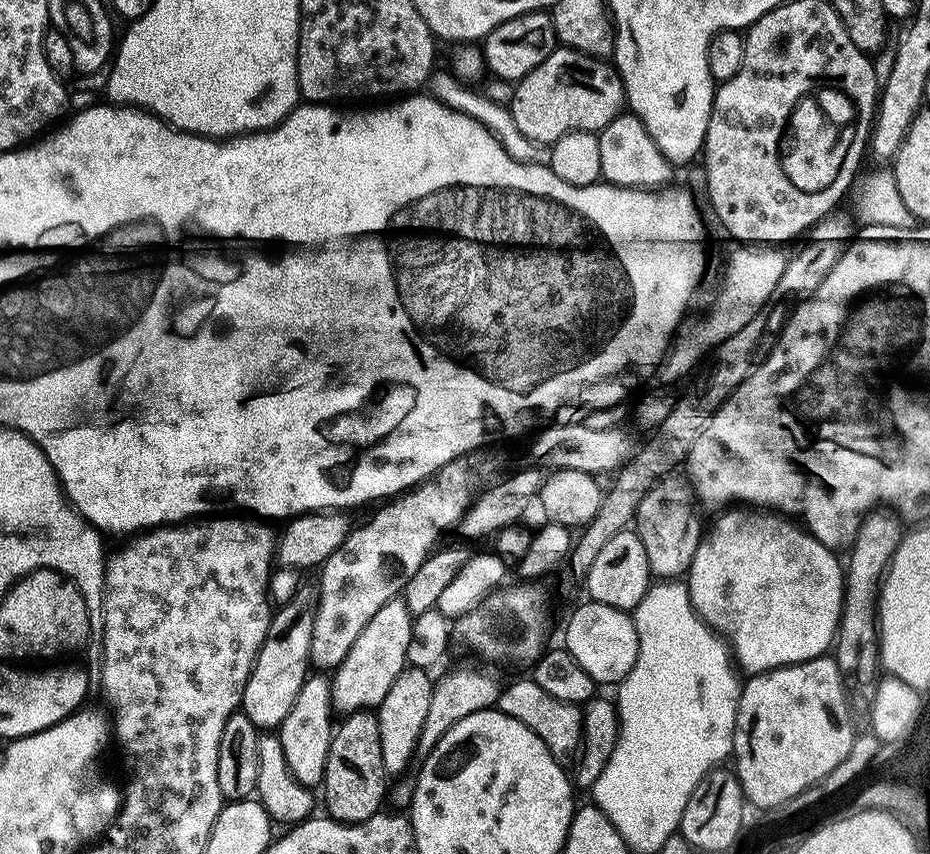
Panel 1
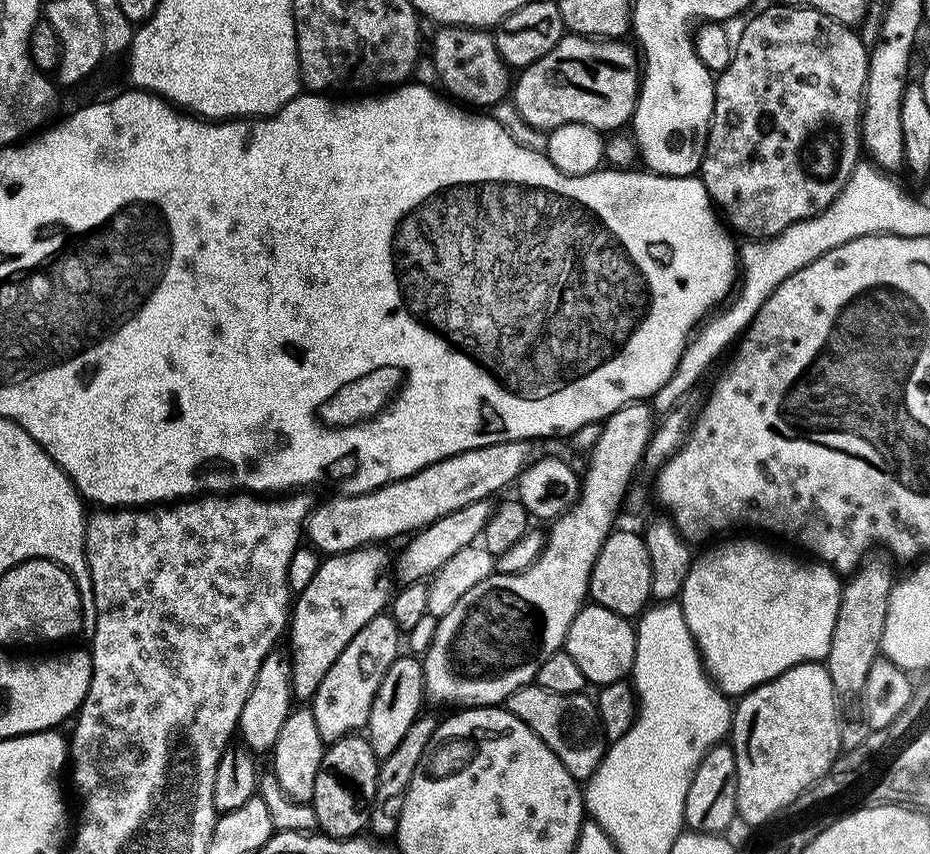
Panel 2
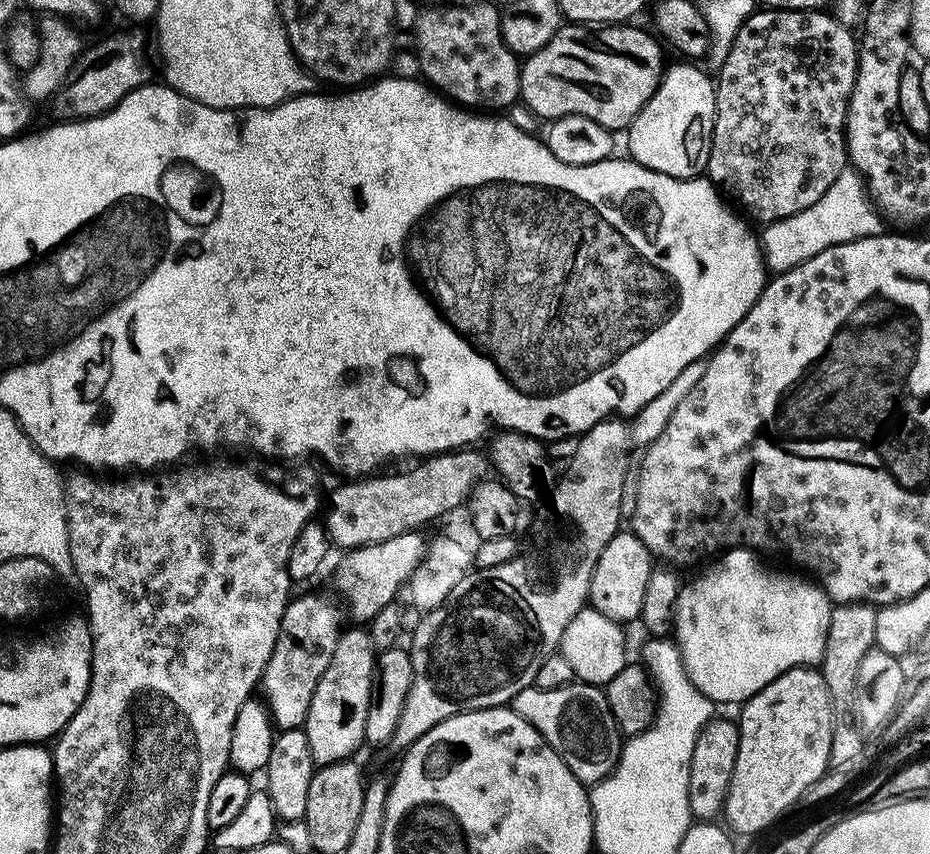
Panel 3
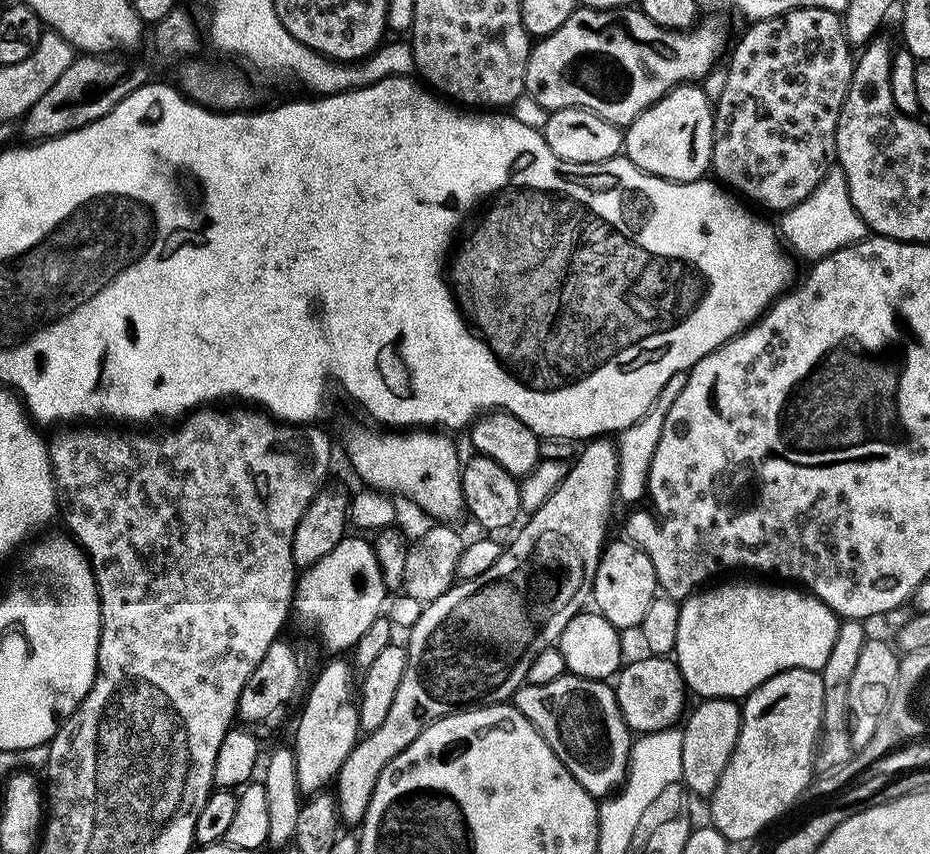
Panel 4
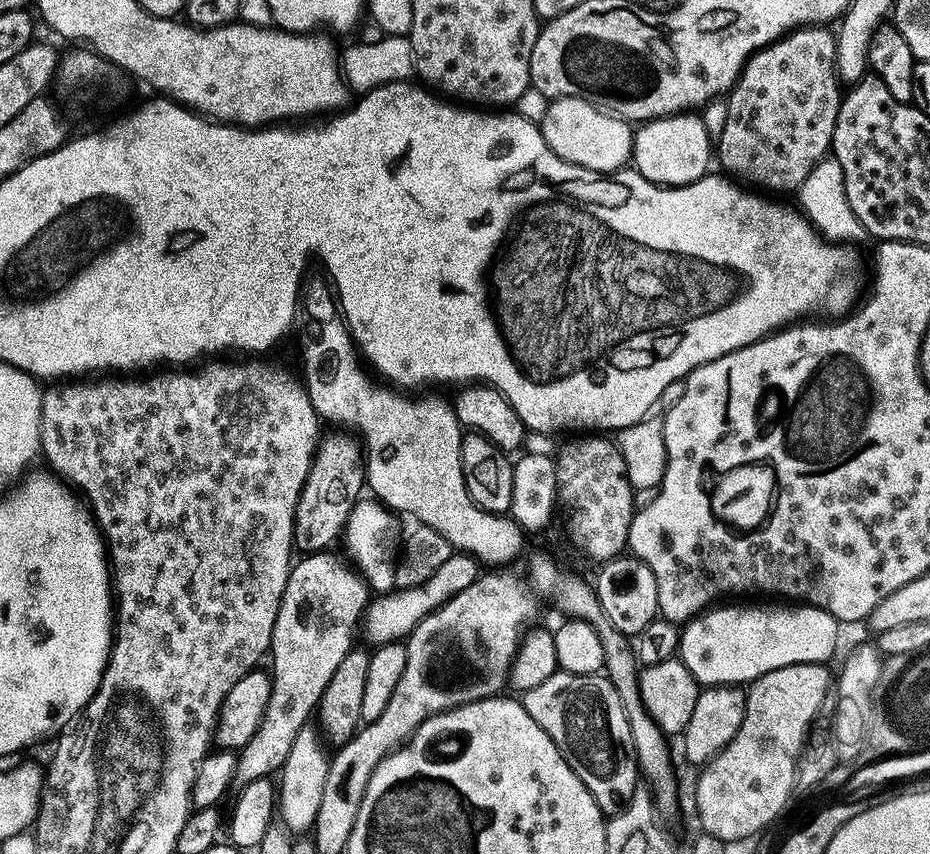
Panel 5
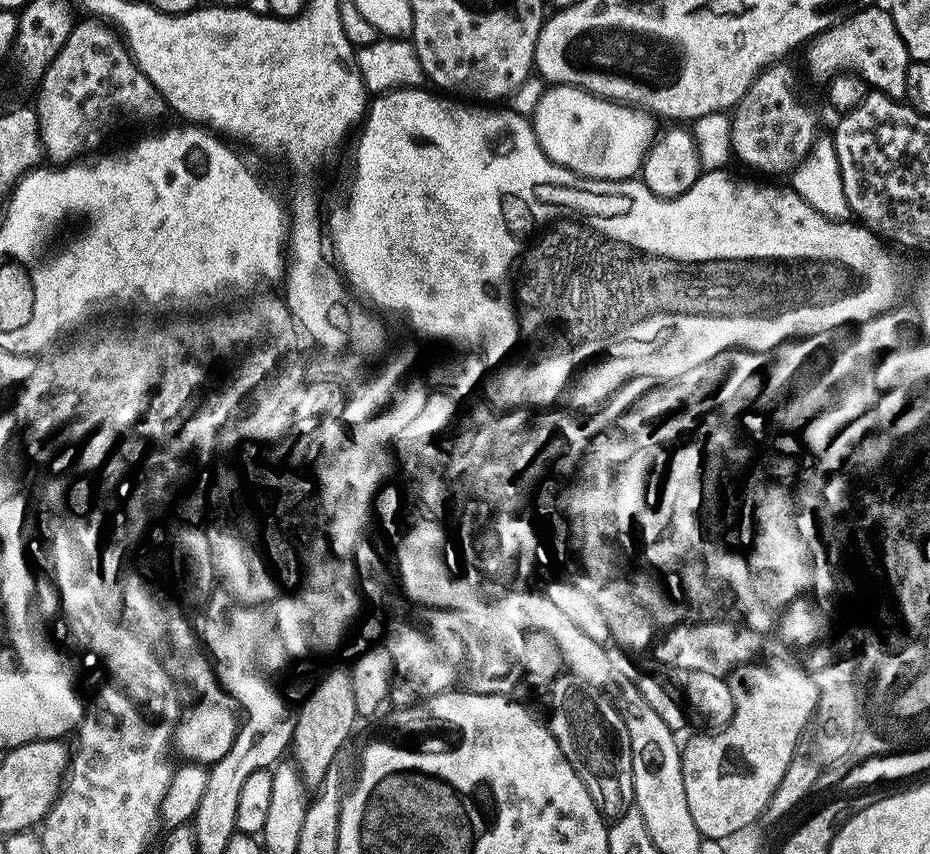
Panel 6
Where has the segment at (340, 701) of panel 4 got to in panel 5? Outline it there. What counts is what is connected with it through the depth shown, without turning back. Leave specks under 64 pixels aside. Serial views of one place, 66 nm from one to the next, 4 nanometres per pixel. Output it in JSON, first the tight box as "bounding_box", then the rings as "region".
{"bounding_box":[278,727,331,836],"region":[[[313,727],[302,729],[288,760],[280,771],[278,784],[278,816],[284,827],[294,836],[309,833],[316,825],[318,810],[322,806],[325,794],[326,780],[329,778],[331,764],[328,754],[325,754],[321,735],[313,731]]]}

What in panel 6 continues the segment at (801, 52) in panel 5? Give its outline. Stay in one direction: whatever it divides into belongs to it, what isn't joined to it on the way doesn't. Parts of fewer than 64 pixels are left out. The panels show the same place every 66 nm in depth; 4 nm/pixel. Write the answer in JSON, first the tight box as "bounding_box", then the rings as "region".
{"bounding_box":[732,62,821,177],"region":[[[777,62],[750,86],[746,98],[734,109],[732,150],[748,168],[761,172],[761,177],[791,177],[796,167],[812,152],[821,135],[820,124],[812,108],[796,93],[796,76],[788,62]]]}

